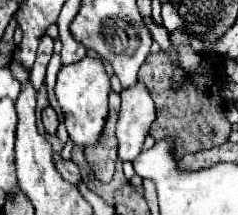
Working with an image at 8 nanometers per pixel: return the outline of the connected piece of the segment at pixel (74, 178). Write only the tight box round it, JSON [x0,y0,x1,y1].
[55,153,81,185]

